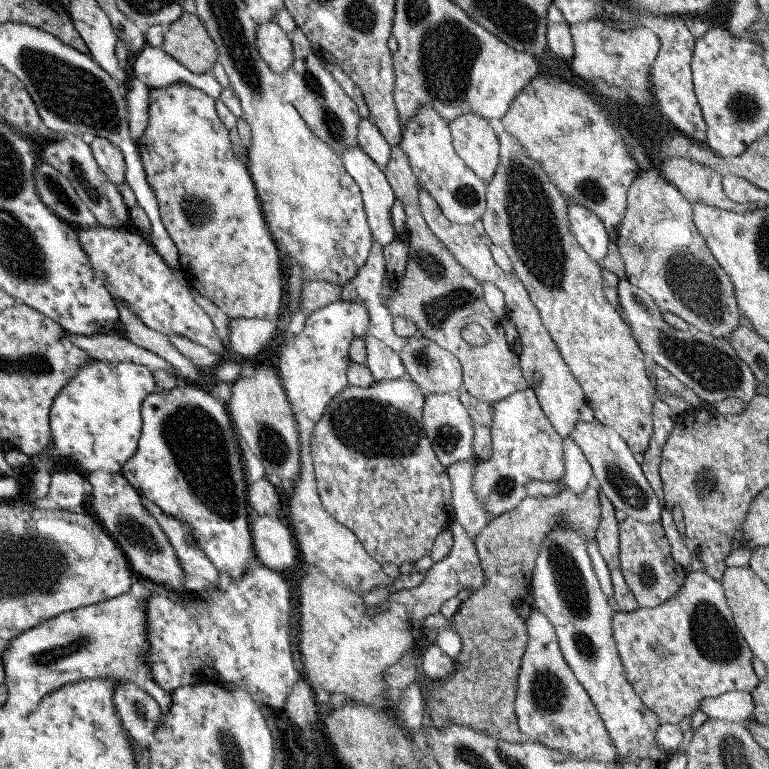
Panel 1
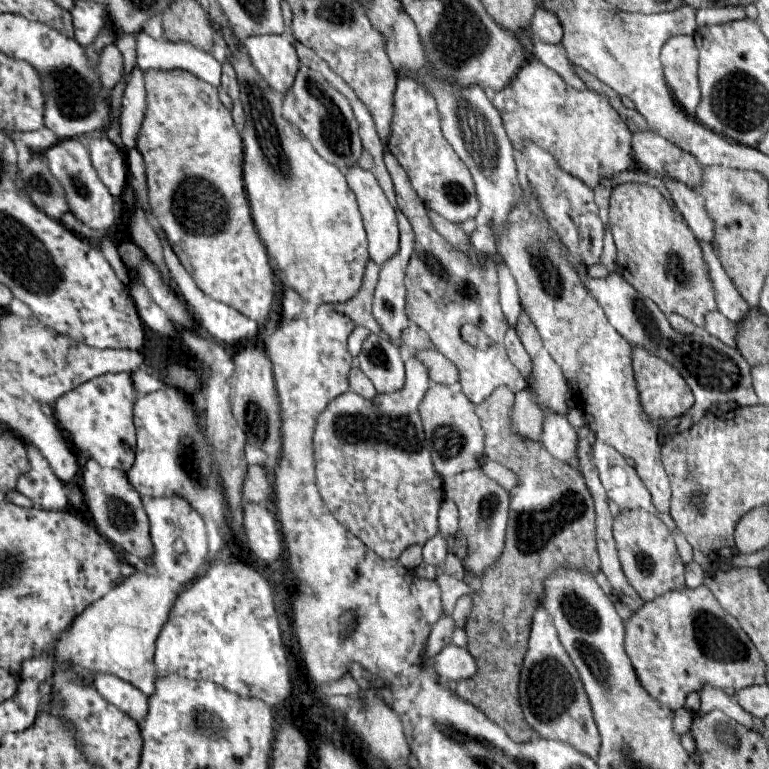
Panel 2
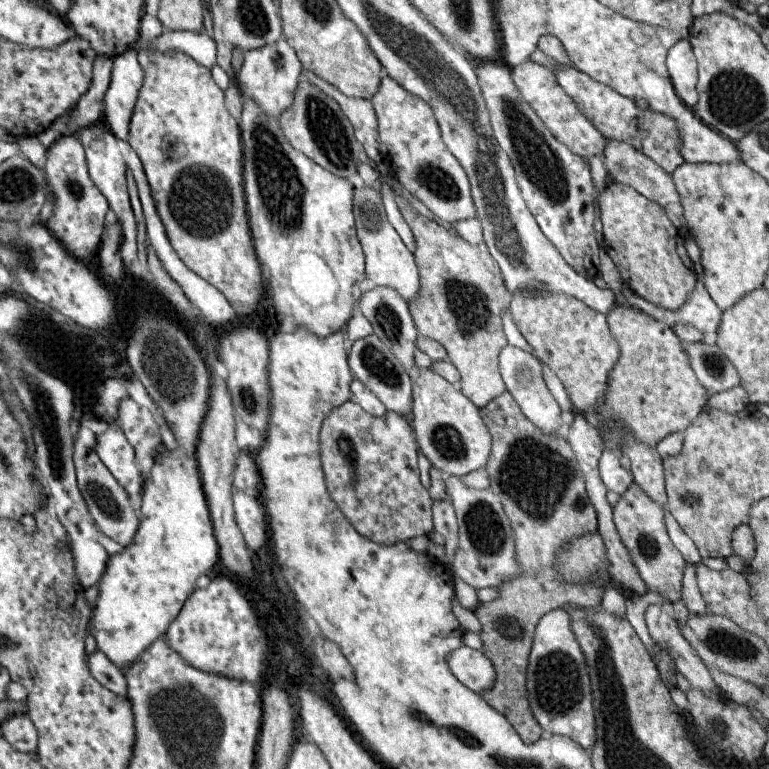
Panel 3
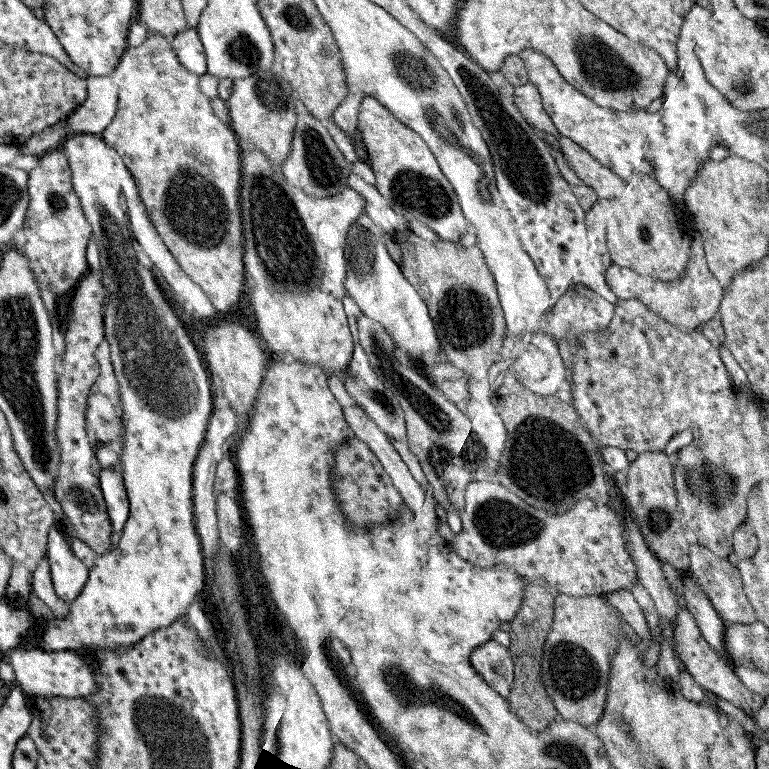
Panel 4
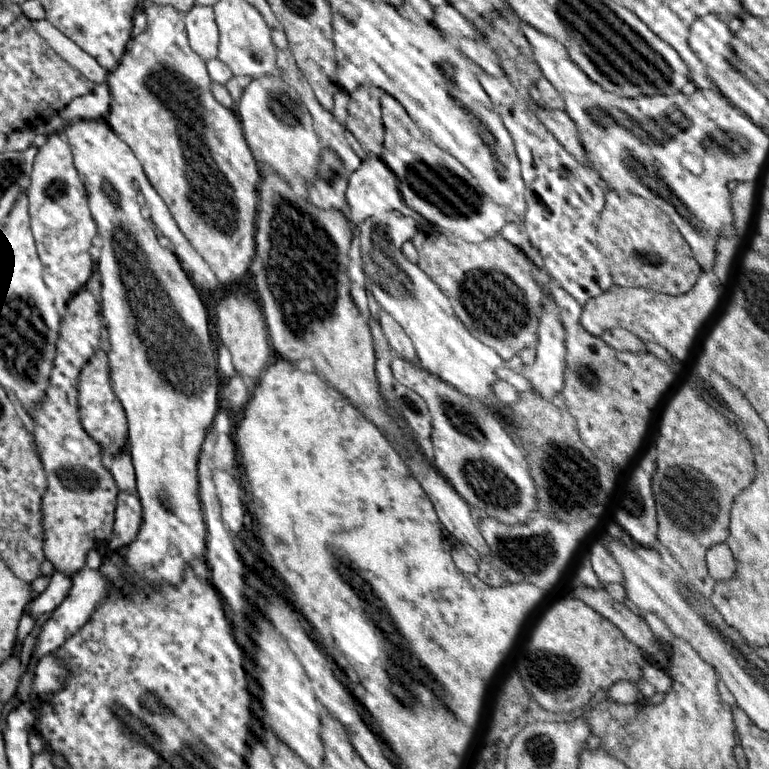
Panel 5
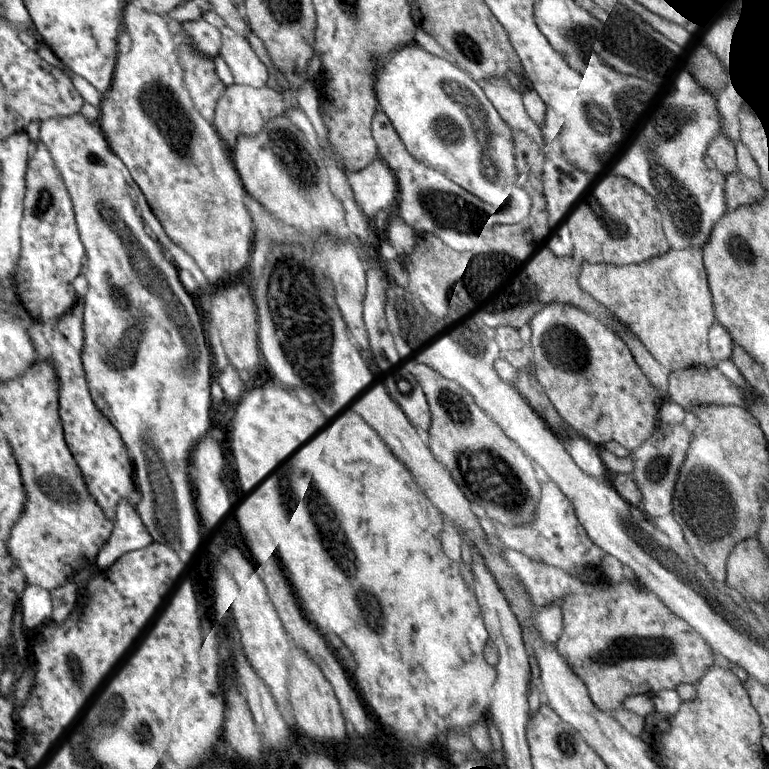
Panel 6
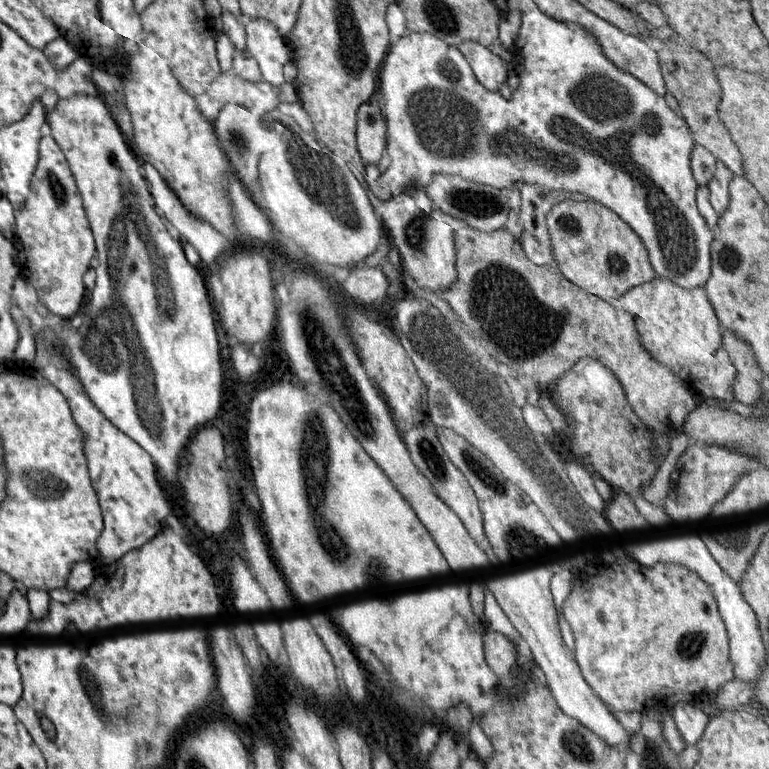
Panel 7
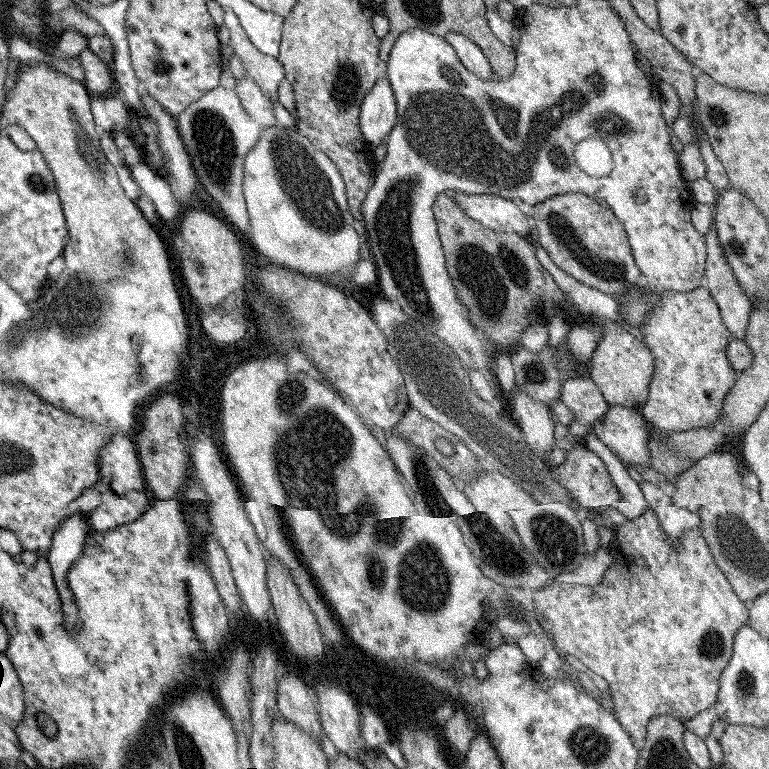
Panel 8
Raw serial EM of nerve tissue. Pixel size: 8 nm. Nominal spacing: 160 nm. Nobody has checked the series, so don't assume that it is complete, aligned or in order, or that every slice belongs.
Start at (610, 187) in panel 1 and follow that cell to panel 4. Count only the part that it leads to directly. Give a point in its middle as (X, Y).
(526, 96)

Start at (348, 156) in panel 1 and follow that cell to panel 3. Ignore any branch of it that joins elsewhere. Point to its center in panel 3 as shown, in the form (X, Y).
(388, 262)

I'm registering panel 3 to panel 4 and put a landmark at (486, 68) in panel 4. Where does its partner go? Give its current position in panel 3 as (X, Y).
(494, 55)

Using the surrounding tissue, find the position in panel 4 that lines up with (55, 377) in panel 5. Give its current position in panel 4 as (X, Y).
(44, 388)

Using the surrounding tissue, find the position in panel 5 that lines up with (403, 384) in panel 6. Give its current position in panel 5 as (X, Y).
(419, 411)

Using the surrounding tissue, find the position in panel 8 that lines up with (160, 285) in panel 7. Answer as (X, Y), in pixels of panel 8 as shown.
(132, 272)

